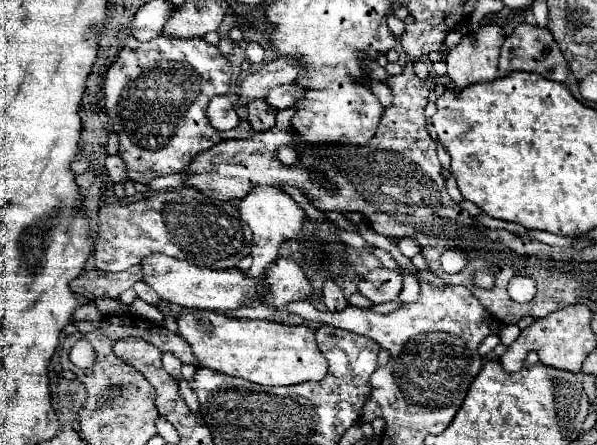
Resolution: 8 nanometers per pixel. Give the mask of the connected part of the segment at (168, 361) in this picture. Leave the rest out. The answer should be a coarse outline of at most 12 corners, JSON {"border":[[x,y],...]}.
{"border":[[163,354],[163,368],[179,382],[181,360]]}

